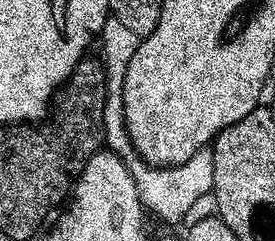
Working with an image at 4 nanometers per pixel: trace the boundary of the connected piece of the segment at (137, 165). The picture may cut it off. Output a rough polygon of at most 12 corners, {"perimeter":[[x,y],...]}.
{"perimeter":[[108,16],[103,140],[122,152],[144,211],[182,223],[212,193],[213,149],[149,166],[123,119],[123,77],[141,36]]}

